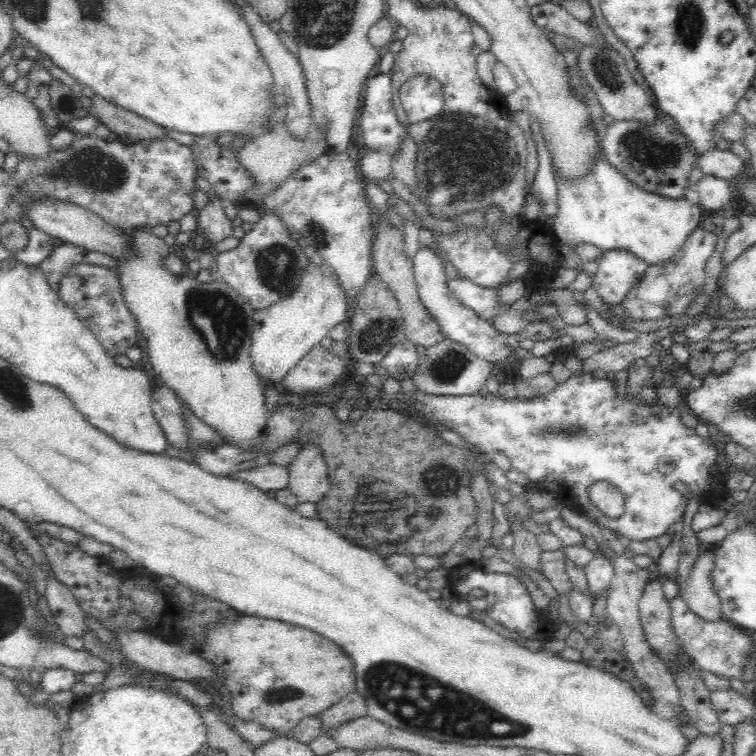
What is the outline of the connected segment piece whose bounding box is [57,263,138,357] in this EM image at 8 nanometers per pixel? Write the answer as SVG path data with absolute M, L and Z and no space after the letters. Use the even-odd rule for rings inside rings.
M78 263L66 272L57 287L60 300L94 333L111 357L125 354L138 342L138 321L125 303L118 276L116 271L104 266Z

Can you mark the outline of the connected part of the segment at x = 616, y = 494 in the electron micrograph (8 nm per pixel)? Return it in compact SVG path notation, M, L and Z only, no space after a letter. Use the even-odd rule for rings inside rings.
M598 481L588 487L588 498L606 517L616 519L625 512L622 491L608 481Z

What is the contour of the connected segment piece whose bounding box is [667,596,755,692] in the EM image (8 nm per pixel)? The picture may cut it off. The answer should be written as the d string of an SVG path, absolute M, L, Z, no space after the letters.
M682 597L667 600L671 610L671 629L677 636L681 648L692 658L693 666L700 672L712 672L722 678L736 678L744 682L753 692L755 685L752 680L748 682L743 678L742 671L746 662L750 660L753 641L744 634L743 629L732 622L724 620L706 621L701 619L688 608L687 602Z

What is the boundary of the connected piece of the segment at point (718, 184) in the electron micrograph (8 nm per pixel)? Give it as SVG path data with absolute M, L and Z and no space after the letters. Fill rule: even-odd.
M704 175L694 187L699 194L699 205L706 213L713 214L734 198L729 181L713 175Z

